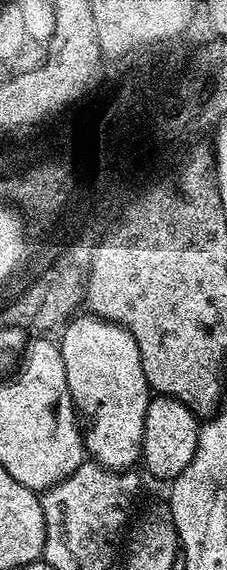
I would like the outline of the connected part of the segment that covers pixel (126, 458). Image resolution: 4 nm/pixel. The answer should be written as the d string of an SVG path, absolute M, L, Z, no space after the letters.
M91 313L77 314L59 335L72 405L83 418L84 415L88 418L88 427L86 423L83 432L85 452L111 471L135 468L142 459L150 388L146 373L142 373L142 357L134 337L125 327Z

